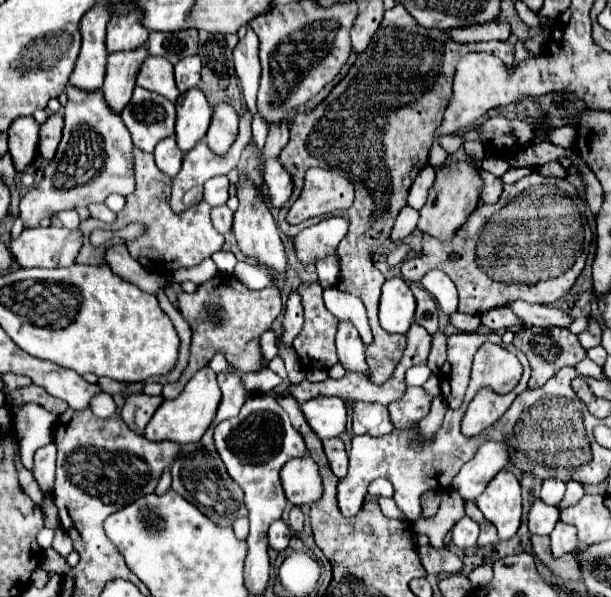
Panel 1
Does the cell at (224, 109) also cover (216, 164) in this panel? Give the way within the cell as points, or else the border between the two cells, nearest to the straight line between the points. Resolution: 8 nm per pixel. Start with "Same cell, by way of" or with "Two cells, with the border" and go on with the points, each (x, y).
Two cells, with the border (205, 138), (209, 149), (215, 155), (225, 155), (237, 138), (240, 117)

